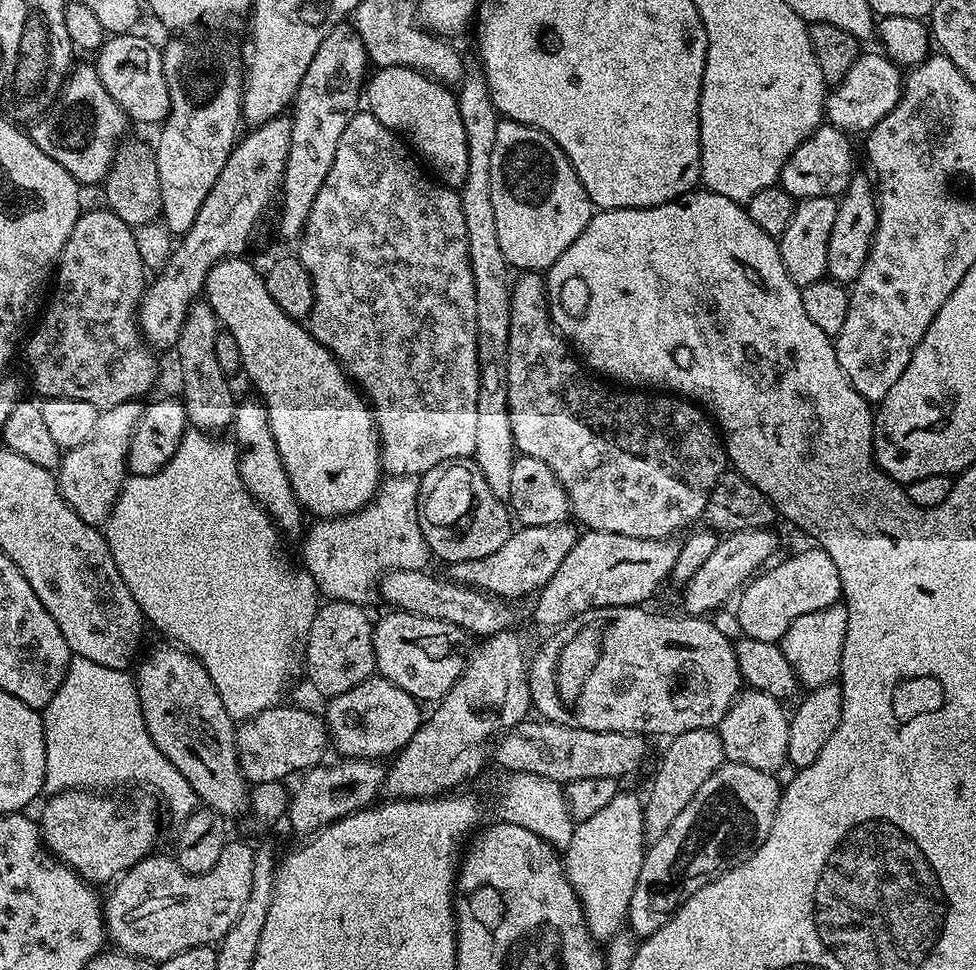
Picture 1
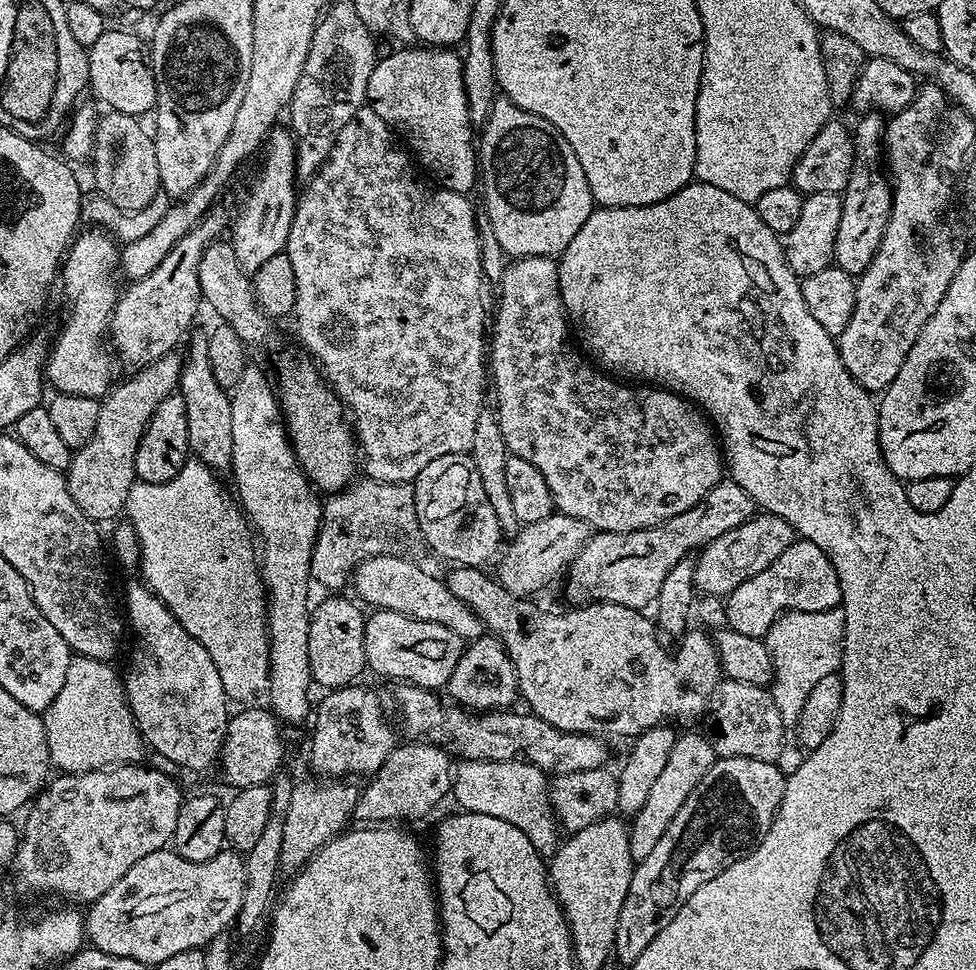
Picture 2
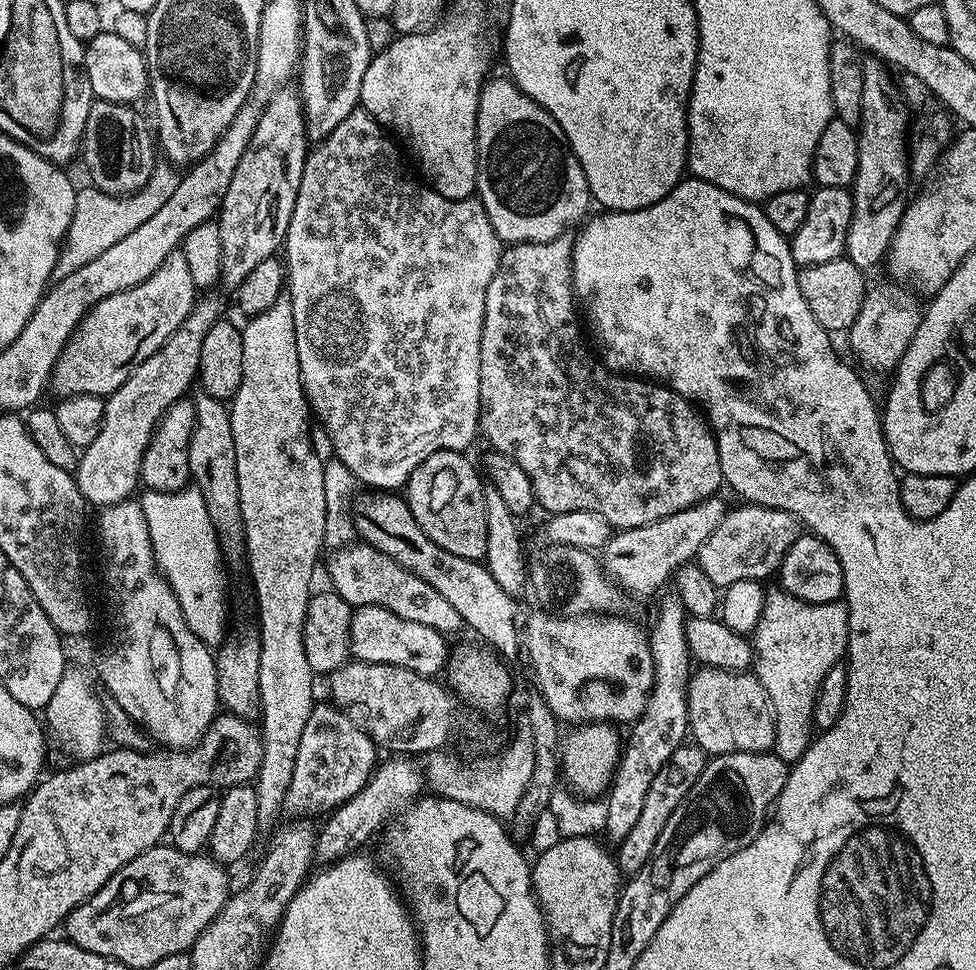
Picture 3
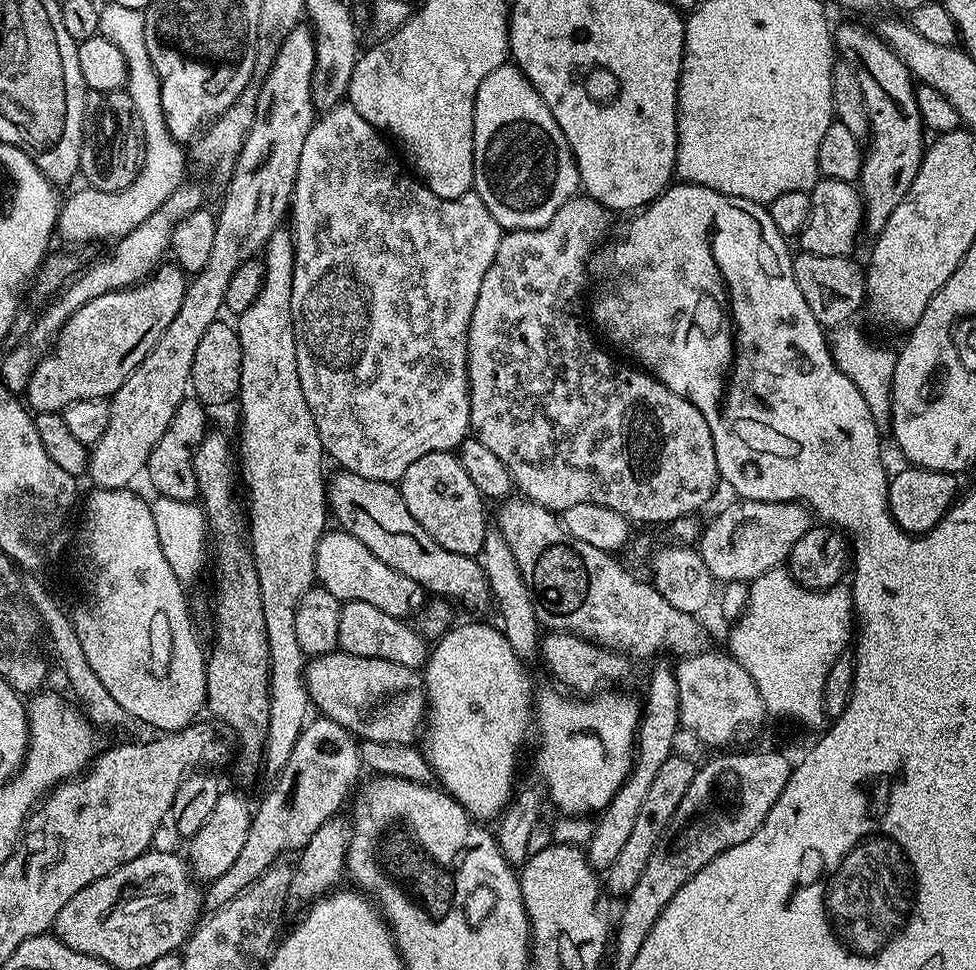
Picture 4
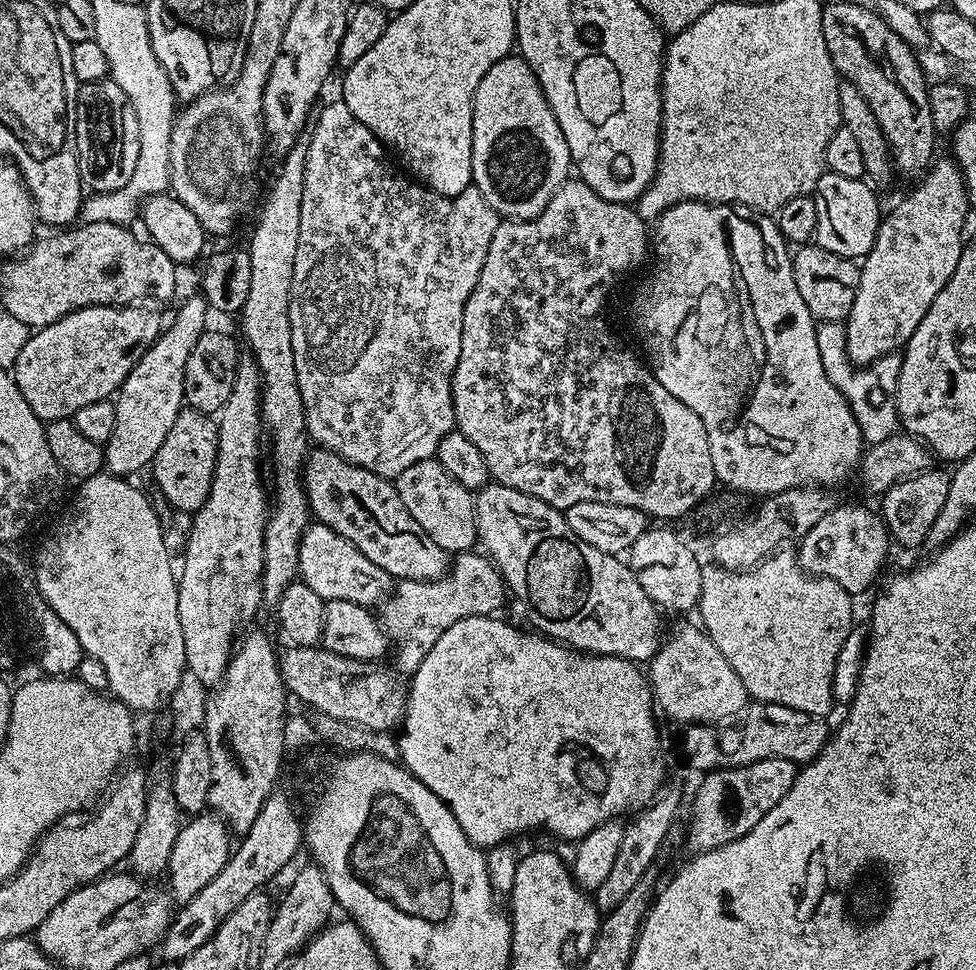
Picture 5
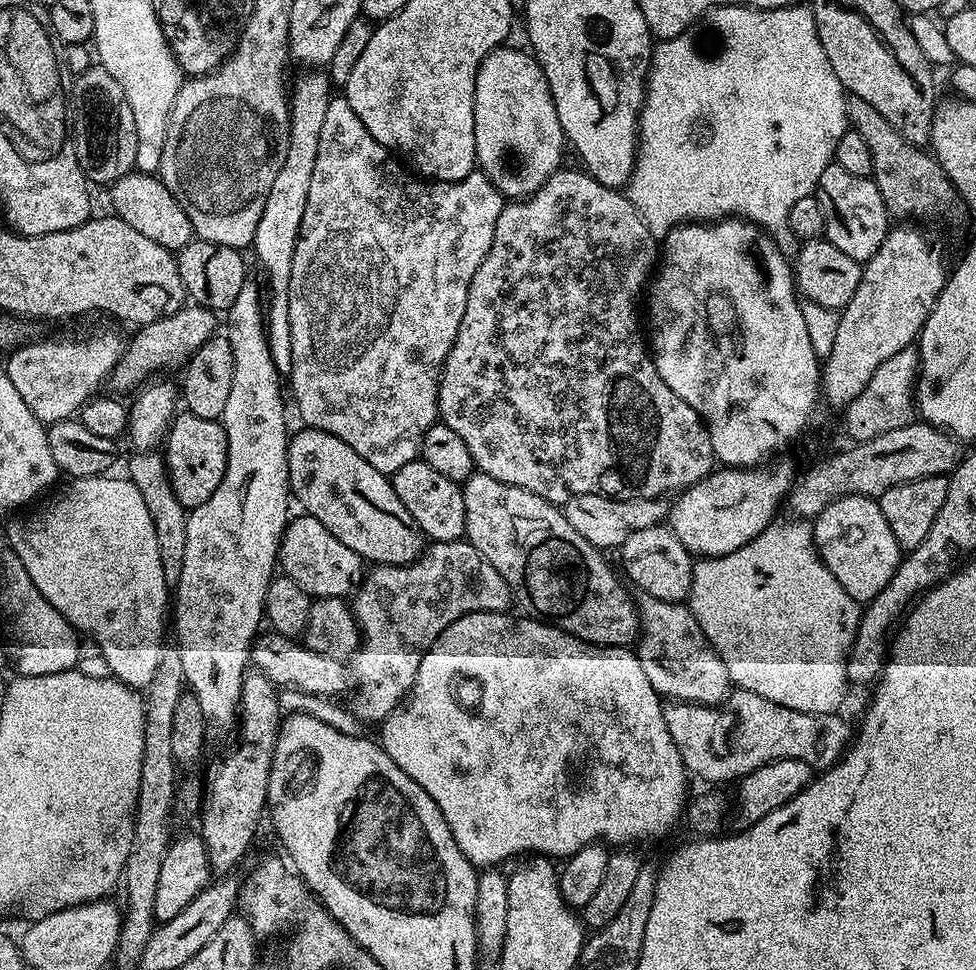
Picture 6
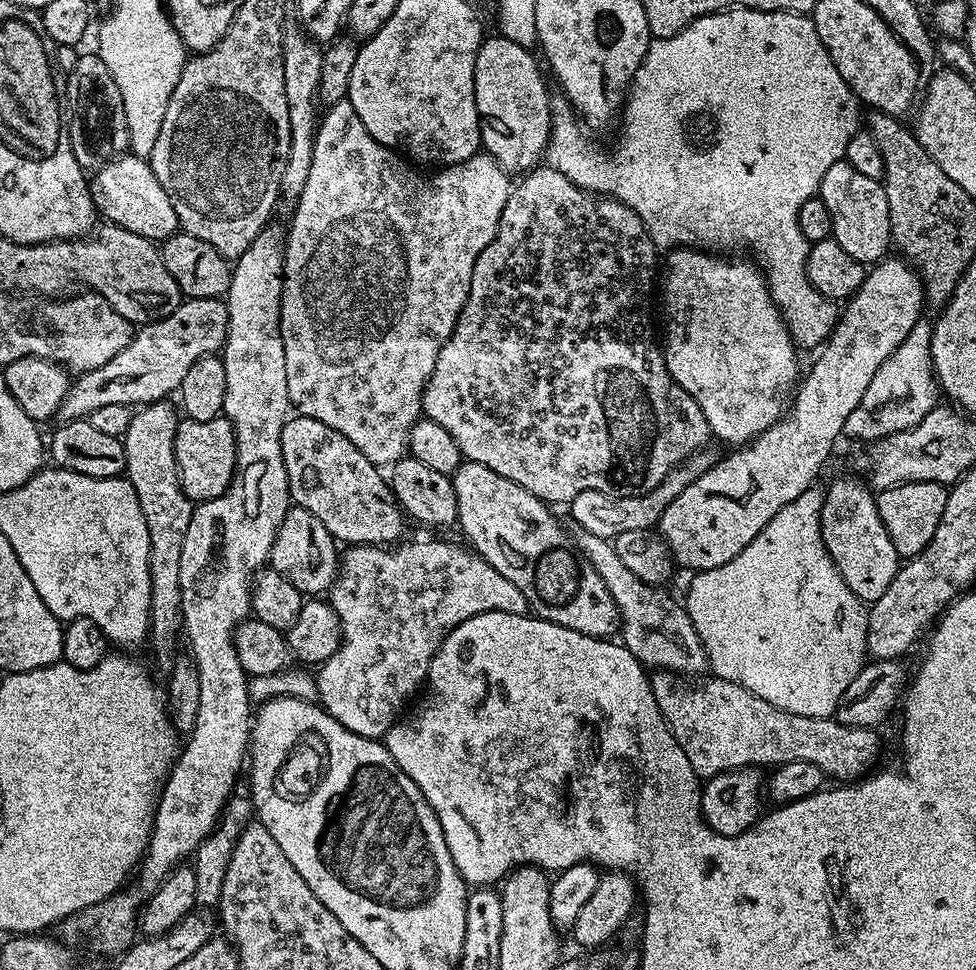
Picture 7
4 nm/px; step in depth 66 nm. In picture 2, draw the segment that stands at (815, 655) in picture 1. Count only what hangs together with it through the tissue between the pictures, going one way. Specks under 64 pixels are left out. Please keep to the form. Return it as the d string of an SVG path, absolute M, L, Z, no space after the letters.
M844 609L785 612L770 626L766 643L772 659L770 691L778 706L778 714L782 714L782 726L785 730L792 730L797 727L810 690L823 677L839 669L844 653Z

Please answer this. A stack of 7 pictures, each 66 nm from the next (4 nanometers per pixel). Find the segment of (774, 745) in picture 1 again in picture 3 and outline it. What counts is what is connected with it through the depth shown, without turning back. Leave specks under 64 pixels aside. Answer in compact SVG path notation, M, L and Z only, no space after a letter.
M700 666L688 682L688 731L709 757L731 752L767 752L776 743L776 712L755 675Z

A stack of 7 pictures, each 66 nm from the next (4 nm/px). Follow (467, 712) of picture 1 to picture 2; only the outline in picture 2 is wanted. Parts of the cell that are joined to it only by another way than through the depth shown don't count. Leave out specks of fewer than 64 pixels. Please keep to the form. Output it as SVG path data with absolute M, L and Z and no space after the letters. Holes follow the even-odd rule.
M491 634L479 636L461 651L458 666L454 666L454 674L450 674L448 679L446 692L452 695L449 697L461 708L476 714L504 710L515 705L512 703L518 700L516 671L507 650L497 636ZM400 742L395 750L382 762L377 772L371 773L372 780L360 789L360 797L356 803L354 816L364 826L384 826L389 822L408 822L411 816L424 816L431 808L443 802L452 790L452 769L454 760L443 748L427 742Z

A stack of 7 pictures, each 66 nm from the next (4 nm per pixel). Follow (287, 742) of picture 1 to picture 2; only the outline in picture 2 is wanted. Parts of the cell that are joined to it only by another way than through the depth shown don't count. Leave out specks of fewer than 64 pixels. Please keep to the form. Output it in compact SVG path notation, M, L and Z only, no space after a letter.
M267 707L248 708L231 717L228 722L228 729L224 734L224 747L220 753L218 768L224 771L224 780L233 784L233 789L249 788L259 784L268 784L272 777L281 771L280 763L284 760L284 736L280 733L281 721L272 715Z

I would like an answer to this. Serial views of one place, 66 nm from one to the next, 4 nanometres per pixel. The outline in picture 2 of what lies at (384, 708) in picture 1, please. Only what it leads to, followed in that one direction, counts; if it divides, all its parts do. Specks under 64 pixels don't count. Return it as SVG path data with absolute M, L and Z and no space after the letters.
M360 686L325 691L320 705L317 708L315 705L314 719L311 721L312 745L308 748L308 756L312 759L313 770L324 772L320 774L348 778L353 775L351 772L377 772L397 746L397 733L394 728L392 733L379 698L368 688L356 687Z

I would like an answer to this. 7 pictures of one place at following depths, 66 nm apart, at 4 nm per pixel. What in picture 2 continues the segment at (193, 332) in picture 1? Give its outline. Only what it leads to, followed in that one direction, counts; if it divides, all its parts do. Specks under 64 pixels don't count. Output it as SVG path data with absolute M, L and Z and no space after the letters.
M207 335L194 336L187 341L187 344L189 343L188 356L186 352L183 357L184 366L180 371L178 389L182 402L186 402L188 446L195 459L201 460L210 471L223 474L231 469L232 451L234 450L234 434L230 415L232 397L229 389L218 386L218 381L214 378L214 370L210 370Z

